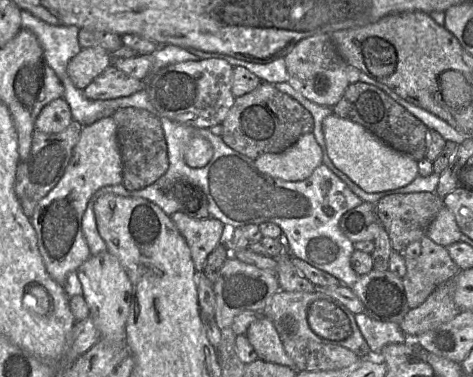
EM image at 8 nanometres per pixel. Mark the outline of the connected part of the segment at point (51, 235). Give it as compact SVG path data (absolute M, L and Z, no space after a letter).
M113 116L84 126L62 178L38 202L30 217L46 270L61 286L65 285L68 275L76 272L91 256L82 229L82 219L89 200L102 187L122 184L122 180L122 157Z

